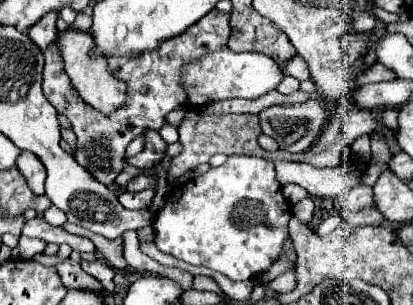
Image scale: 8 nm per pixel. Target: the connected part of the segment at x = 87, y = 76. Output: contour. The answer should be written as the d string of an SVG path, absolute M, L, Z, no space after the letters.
M60 32L56 42L62 48L66 74L70 76L72 86L78 90L78 94L82 96L82 100L88 106L94 106L94 110L98 110L100 114L112 114L114 110L118 110L118 106L122 106L122 102L126 102L126 82L122 82L120 78L114 78L114 74L110 74L106 60L102 60L102 58L92 60L88 56L90 48L94 46L88 32Z

